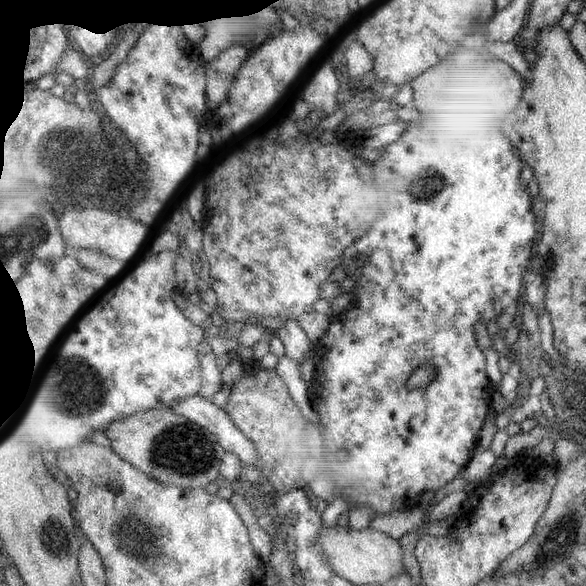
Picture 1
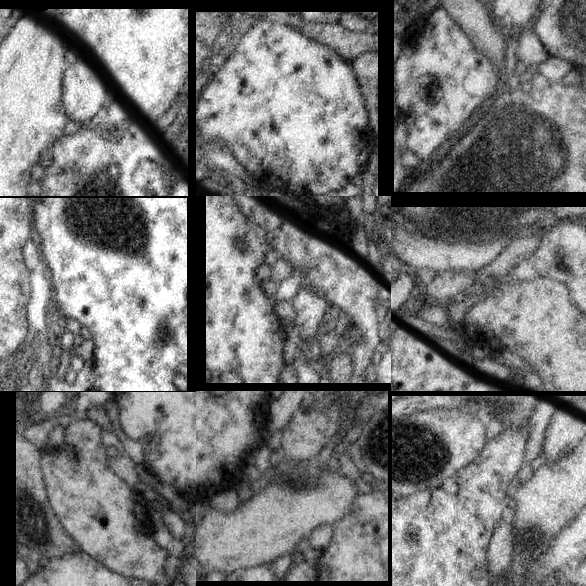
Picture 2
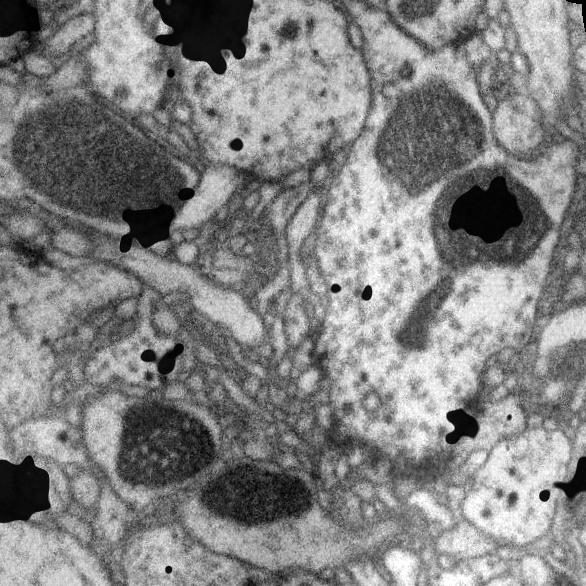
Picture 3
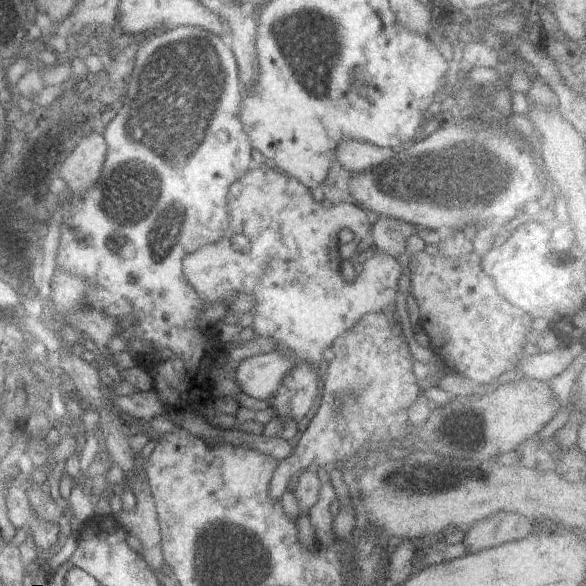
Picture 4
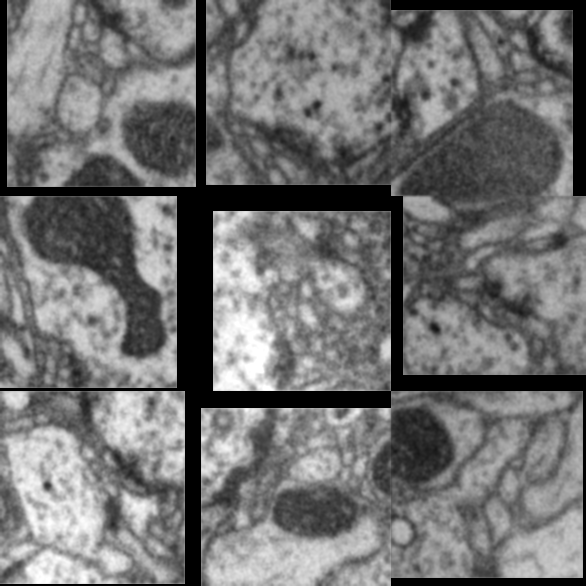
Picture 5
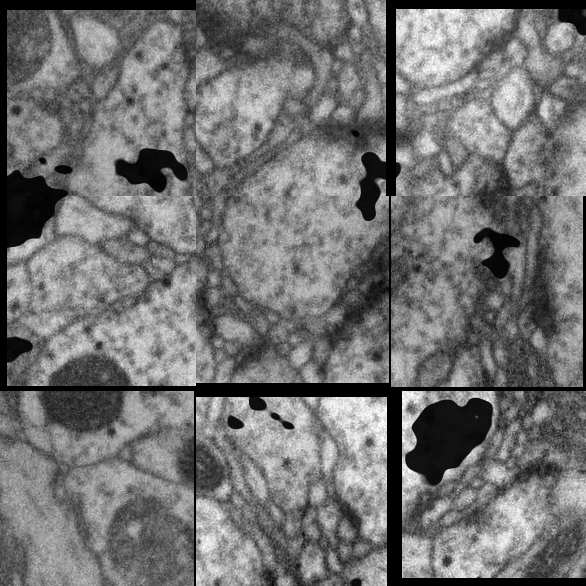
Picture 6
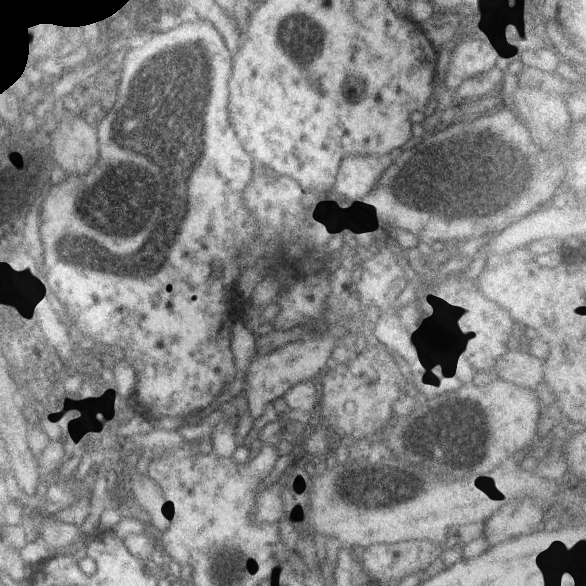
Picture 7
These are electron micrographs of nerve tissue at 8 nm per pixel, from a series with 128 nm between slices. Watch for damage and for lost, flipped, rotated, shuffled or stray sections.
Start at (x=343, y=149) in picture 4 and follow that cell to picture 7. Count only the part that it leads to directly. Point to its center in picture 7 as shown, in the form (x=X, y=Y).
(x=356, y=175)

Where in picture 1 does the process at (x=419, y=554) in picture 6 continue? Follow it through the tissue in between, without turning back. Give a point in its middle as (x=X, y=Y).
(x=367, y=556)

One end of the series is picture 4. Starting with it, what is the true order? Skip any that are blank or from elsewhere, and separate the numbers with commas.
4, 7, 3, 5, 2, 1, 6

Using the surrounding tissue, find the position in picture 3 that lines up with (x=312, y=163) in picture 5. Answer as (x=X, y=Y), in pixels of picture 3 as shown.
(x=284, y=173)

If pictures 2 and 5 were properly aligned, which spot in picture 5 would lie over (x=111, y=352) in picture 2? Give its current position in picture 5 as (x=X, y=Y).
(x=93, y=358)

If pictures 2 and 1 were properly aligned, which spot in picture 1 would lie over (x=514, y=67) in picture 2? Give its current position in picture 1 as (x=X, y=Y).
(x=80, y=73)

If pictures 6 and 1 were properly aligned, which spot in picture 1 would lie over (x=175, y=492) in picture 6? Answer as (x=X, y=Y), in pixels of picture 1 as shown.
(x=164, y=481)

